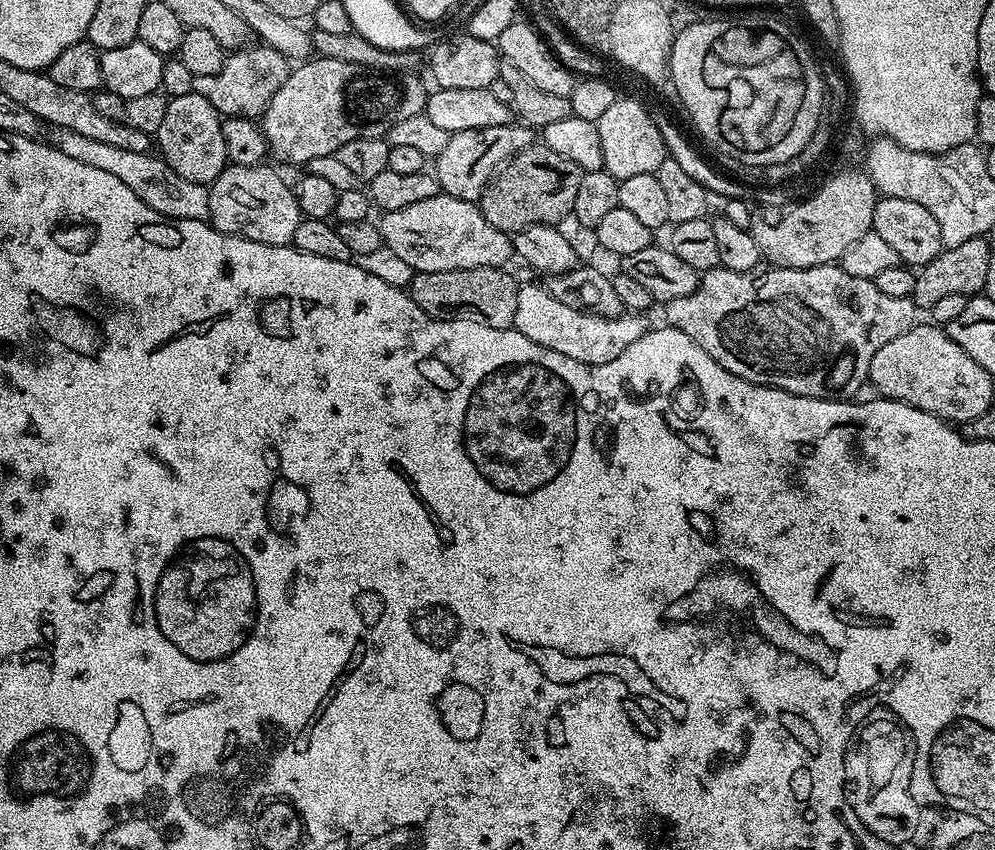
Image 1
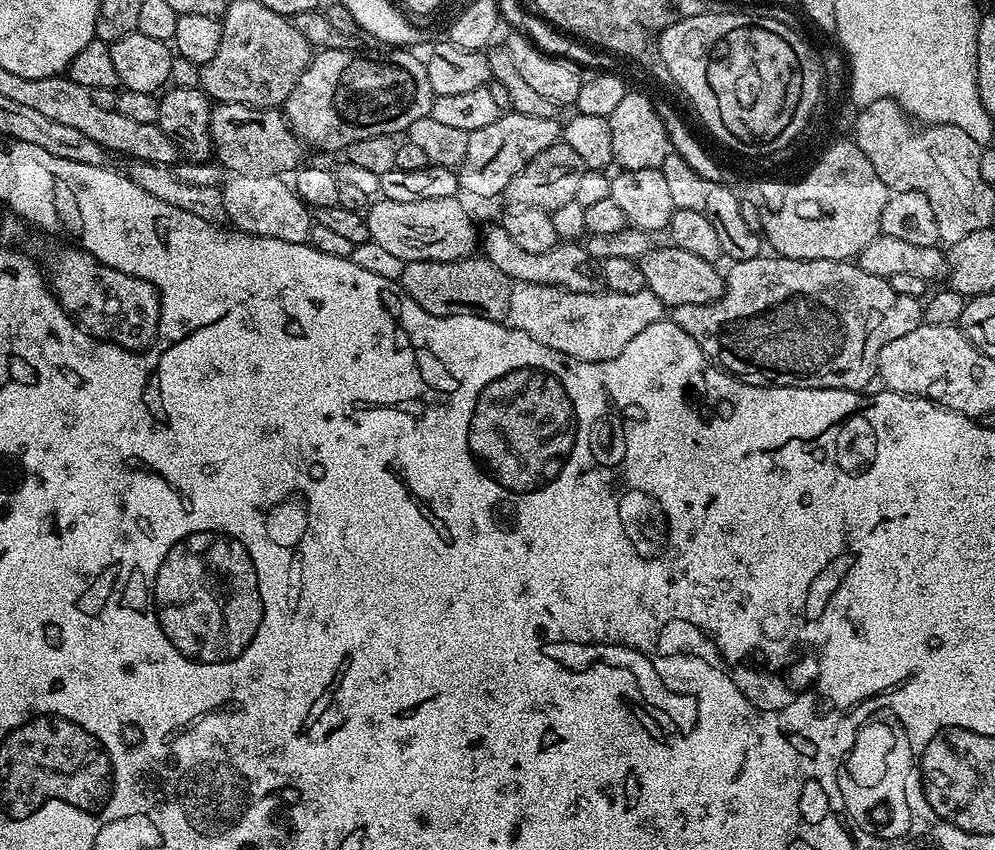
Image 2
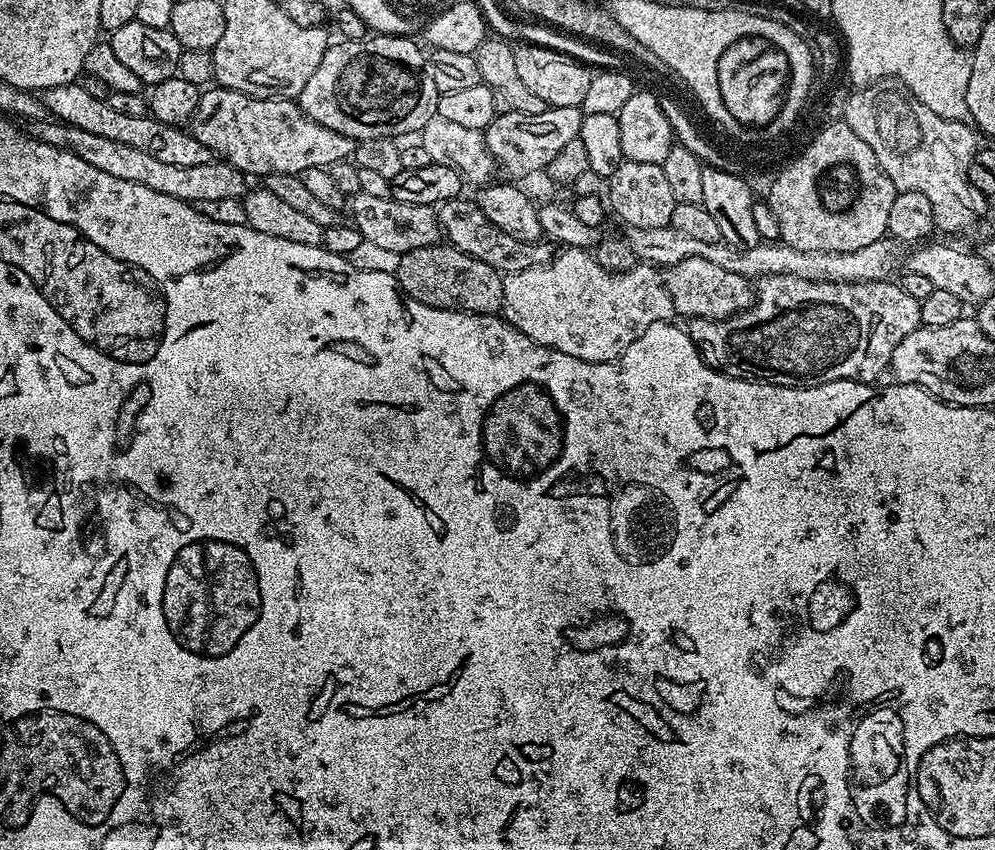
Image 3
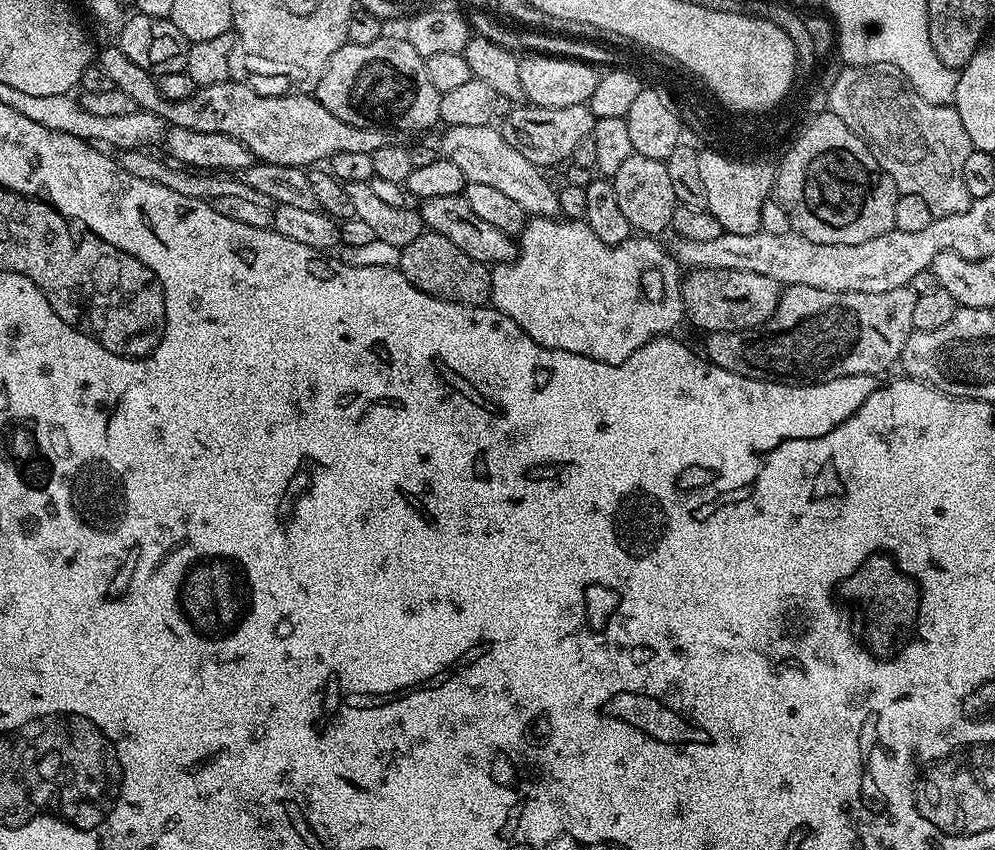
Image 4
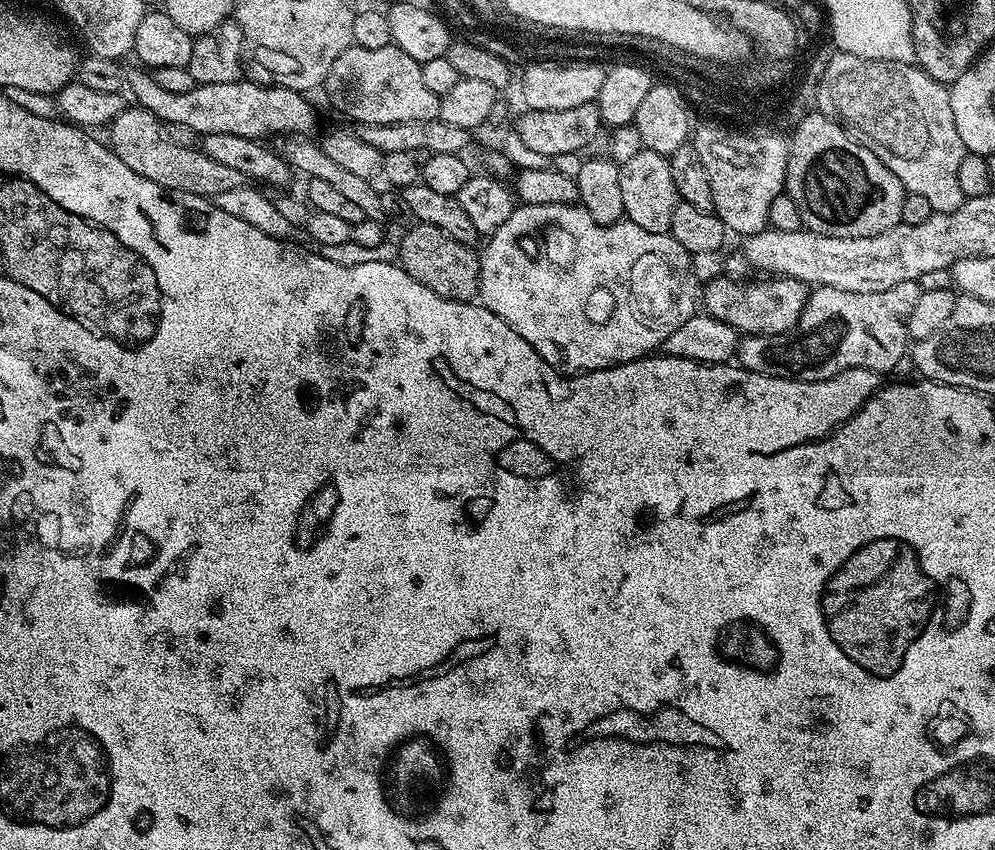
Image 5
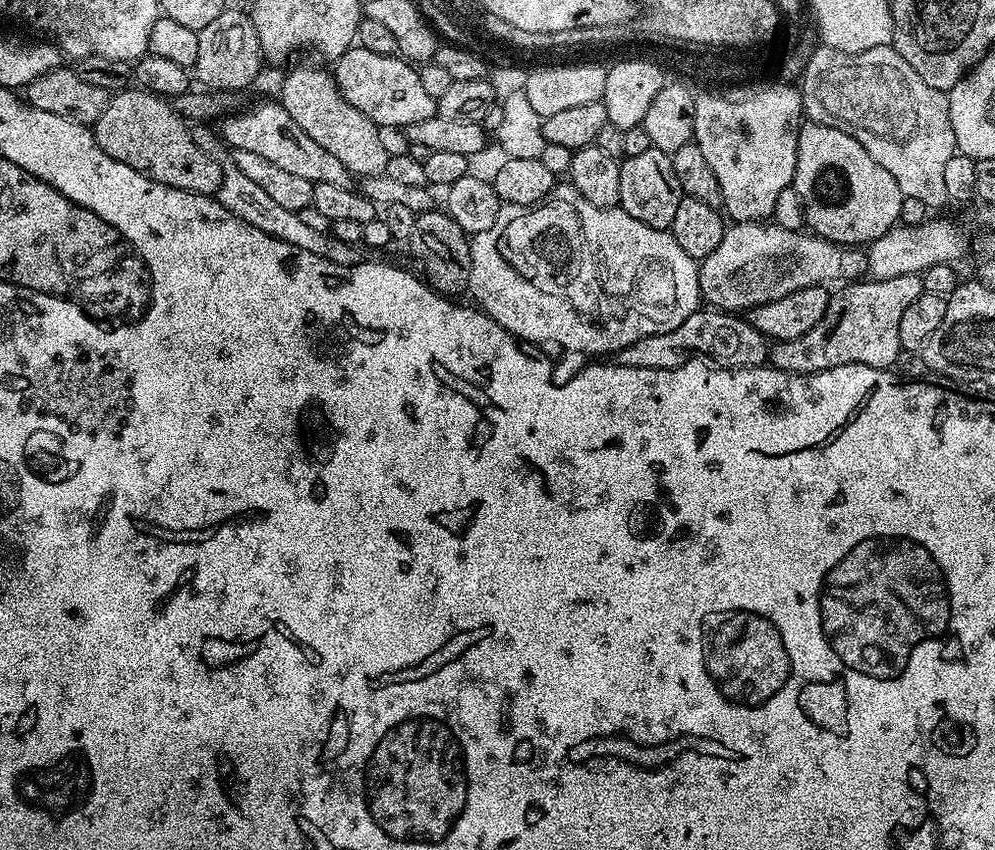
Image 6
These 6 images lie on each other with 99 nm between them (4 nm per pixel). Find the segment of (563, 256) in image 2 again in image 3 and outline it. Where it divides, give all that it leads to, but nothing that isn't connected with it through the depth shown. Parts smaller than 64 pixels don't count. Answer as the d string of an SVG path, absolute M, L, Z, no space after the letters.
M453 198L439 205L440 231L452 247L478 258L478 262L486 262L486 266L494 266L502 274L530 270L539 264L550 264L554 259L554 248L548 242L522 242L506 230L498 230L486 214L471 199Z

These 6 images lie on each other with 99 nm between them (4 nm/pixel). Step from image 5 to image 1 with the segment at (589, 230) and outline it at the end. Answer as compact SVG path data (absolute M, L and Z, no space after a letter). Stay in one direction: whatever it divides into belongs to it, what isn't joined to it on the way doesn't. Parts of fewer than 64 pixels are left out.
M520 284L518 290L518 310L514 310L514 327L530 342L542 346L546 350L554 350L558 354L566 354L566 358L574 358L574 362L583 364L605 364L614 362L626 346L638 342L650 331L649 317L639 312L625 311L613 320L596 316L593 312L583 312L581 308L566 306L566 302L558 302L547 287L536 284Z

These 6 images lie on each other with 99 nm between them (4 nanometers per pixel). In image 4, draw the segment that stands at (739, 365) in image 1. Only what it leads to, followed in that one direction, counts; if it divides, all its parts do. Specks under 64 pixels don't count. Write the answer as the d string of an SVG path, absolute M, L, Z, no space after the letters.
M789 284L780 293L775 314L761 328L707 333L705 340L708 341L705 342L703 351L707 359L722 370L730 370L734 374L755 380L803 386L825 384L843 376L872 378L875 377L875 372L887 373L888 367L899 361L908 337L914 331L912 319L916 298L911 287L886 290L882 294L862 294L814 290L814 286Z

